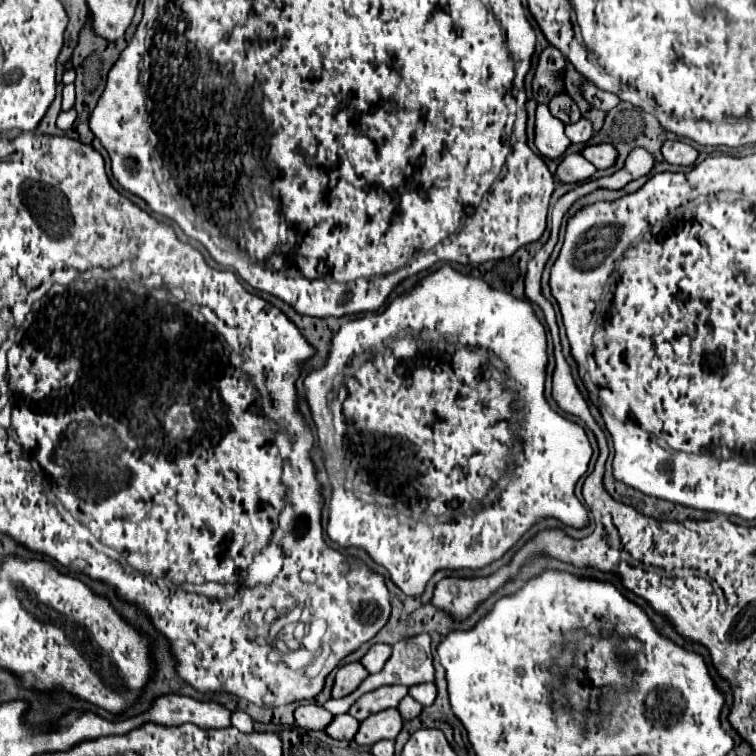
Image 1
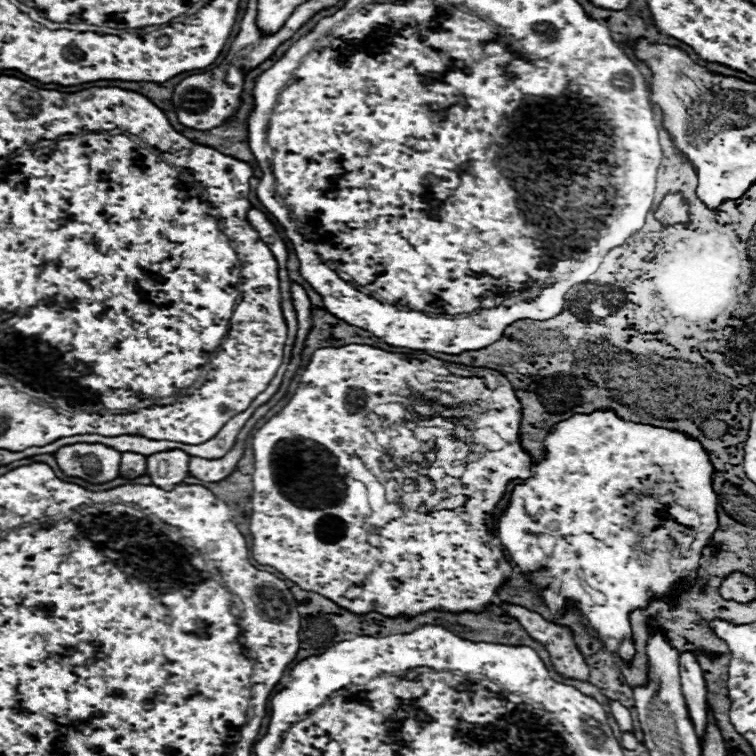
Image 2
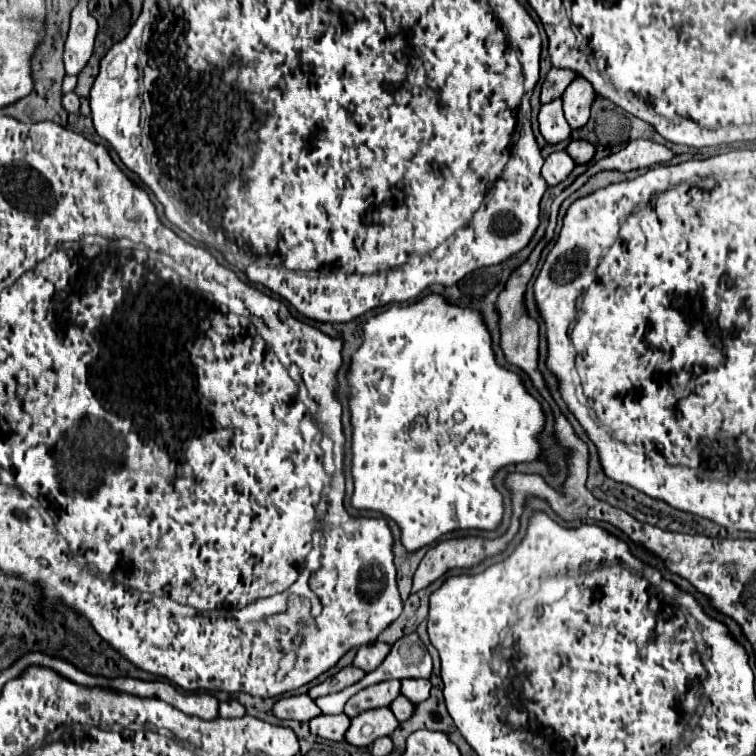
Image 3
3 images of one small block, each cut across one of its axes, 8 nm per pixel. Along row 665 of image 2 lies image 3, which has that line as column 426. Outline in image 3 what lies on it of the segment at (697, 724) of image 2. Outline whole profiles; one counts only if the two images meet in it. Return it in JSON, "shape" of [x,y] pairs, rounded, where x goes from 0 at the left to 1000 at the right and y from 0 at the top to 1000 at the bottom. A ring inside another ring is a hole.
{"shape":[[[532,899],[532,918],[545,926],[545,931],[556,931],[569,921],[569,899]]]}

